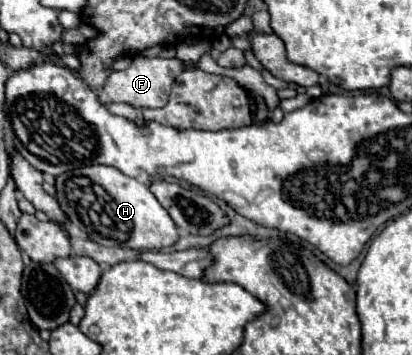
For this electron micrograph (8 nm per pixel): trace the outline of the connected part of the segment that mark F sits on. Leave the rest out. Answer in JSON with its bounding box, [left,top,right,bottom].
[99,57,185,109]

